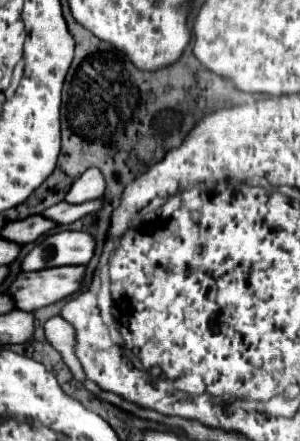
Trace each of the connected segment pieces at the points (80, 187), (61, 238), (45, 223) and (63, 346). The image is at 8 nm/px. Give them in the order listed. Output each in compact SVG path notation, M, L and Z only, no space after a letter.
M89 168L83 176L79 176L79 180L71 186L71 190L67 192L67 202L71 204L79 204L79 202L87 202L87 200L95 200L101 198L105 192L105 178L103 172L99 168Z
M57 232L37 244L21 262L21 270L33 272L67 264L89 264L95 256L95 238L89 232Z
M35 214L29 218L23 218L19 222L9 222L9 226L5 226L5 230L1 230L1 236L11 240L11 242L21 242L21 244L29 244L35 242L37 238L41 238L43 234L51 232L57 226L57 222Z
M55 316L55 318L49 318L45 322L45 336L47 340L53 344L53 348L57 348L61 354L63 354L63 360L65 364L71 368L73 376L89 390L93 392L95 396L101 392L95 382L89 382L89 378L85 376L83 372L83 366L79 362L79 358L75 356L75 346L77 346L77 340L75 340L75 330L69 322L65 322L65 318L61 316Z

